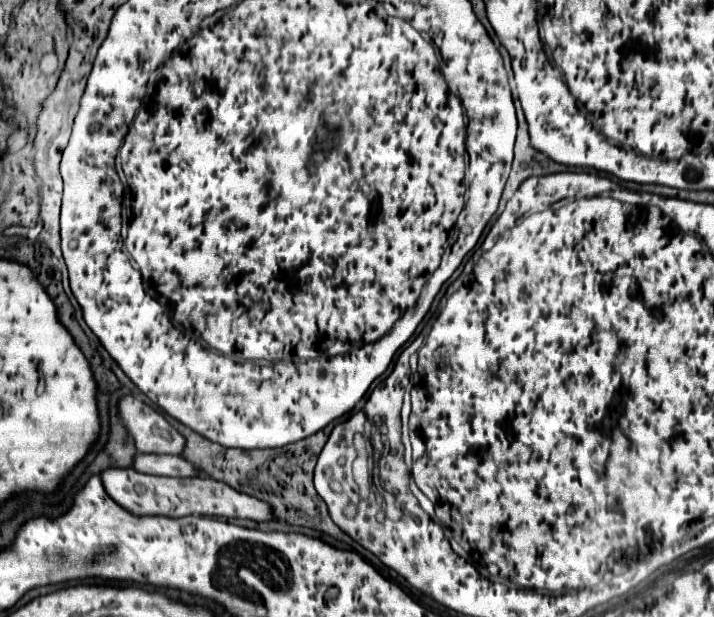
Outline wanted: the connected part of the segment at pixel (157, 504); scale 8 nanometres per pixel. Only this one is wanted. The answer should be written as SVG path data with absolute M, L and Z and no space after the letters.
M106 469L102 473L104 487L108 495L136 515L166 515L166 517L184 517L184 515L210 515L210 517L238 517L252 521L274 521L274 509L252 495L240 493L226 483L214 481L210 477L156 477L138 473L136 469Z

